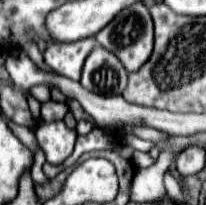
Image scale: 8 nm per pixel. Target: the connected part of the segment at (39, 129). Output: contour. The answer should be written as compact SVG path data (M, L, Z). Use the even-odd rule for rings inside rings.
M54 120L54 122L40 122L34 130L38 138L38 146L46 154L46 162L50 164L60 164L64 162L76 144L76 130L68 128L64 120Z

